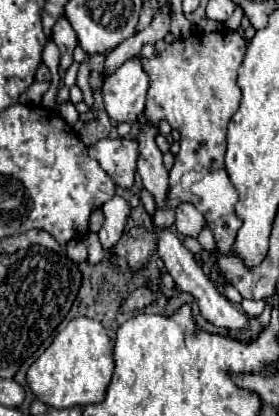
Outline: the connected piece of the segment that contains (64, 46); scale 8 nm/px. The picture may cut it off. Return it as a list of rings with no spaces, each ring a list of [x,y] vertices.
[[[61,16],[57,20],[57,24],[53,26],[53,40],[61,52],[61,66],[63,66],[63,70],[67,70],[73,62],[73,50],[77,46],[77,34],[73,34],[73,26],[69,24],[69,20],[65,16]]]

